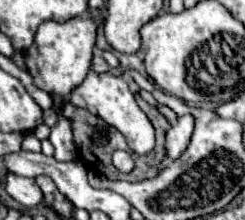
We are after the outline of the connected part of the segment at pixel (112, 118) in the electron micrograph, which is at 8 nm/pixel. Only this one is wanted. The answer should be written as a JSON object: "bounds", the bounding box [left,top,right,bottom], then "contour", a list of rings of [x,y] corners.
{"bounds":[71,70,154,154],"contour":[[[90,70],[86,80],[78,88],[74,88],[71,93],[73,97],[77,94],[83,98],[85,109],[102,118],[106,124],[118,128],[124,134],[128,146],[136,154],[148,154],[154,148],[154,128],[152,128],[150,120],[146,118],[146,114],[138,108],[138,104],[134,100],[134,94],[128,90],[128,84],[126,84],[126,80],[122,76],[106,74],[106,72],[98,74],[98,72]]]}

